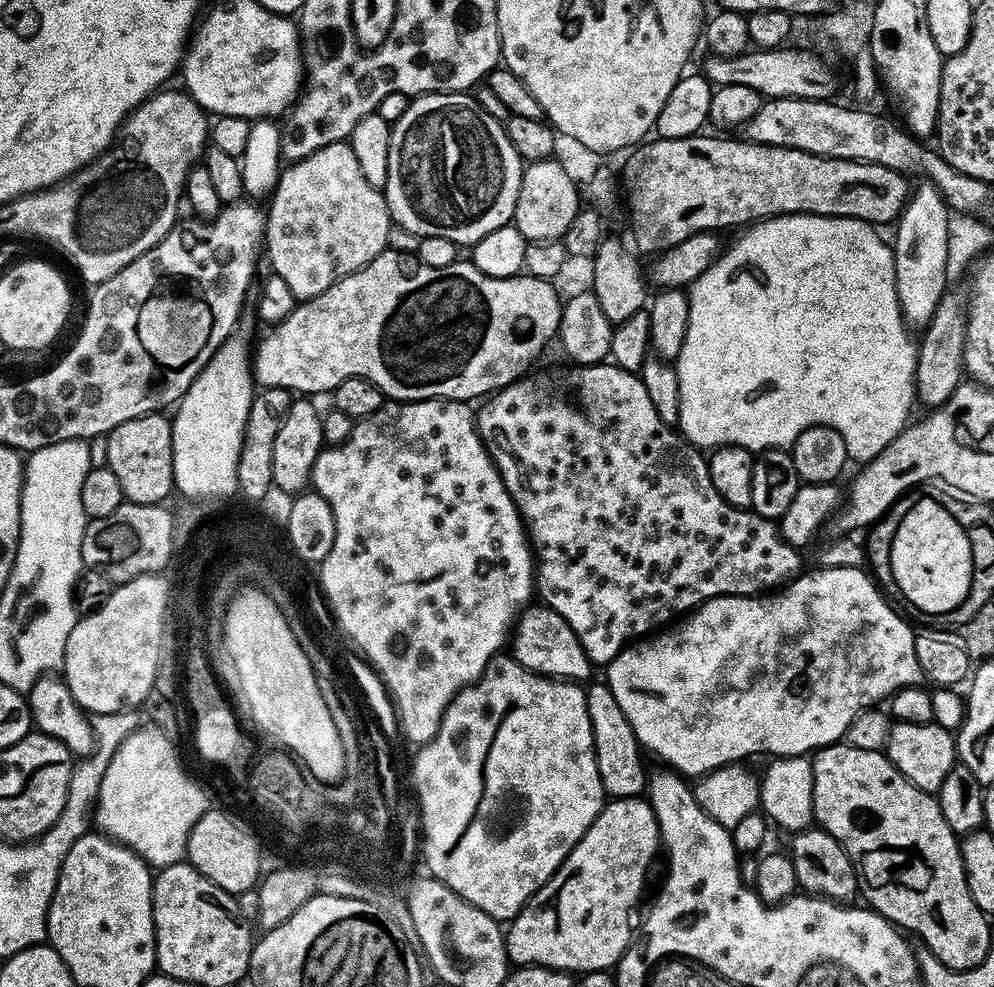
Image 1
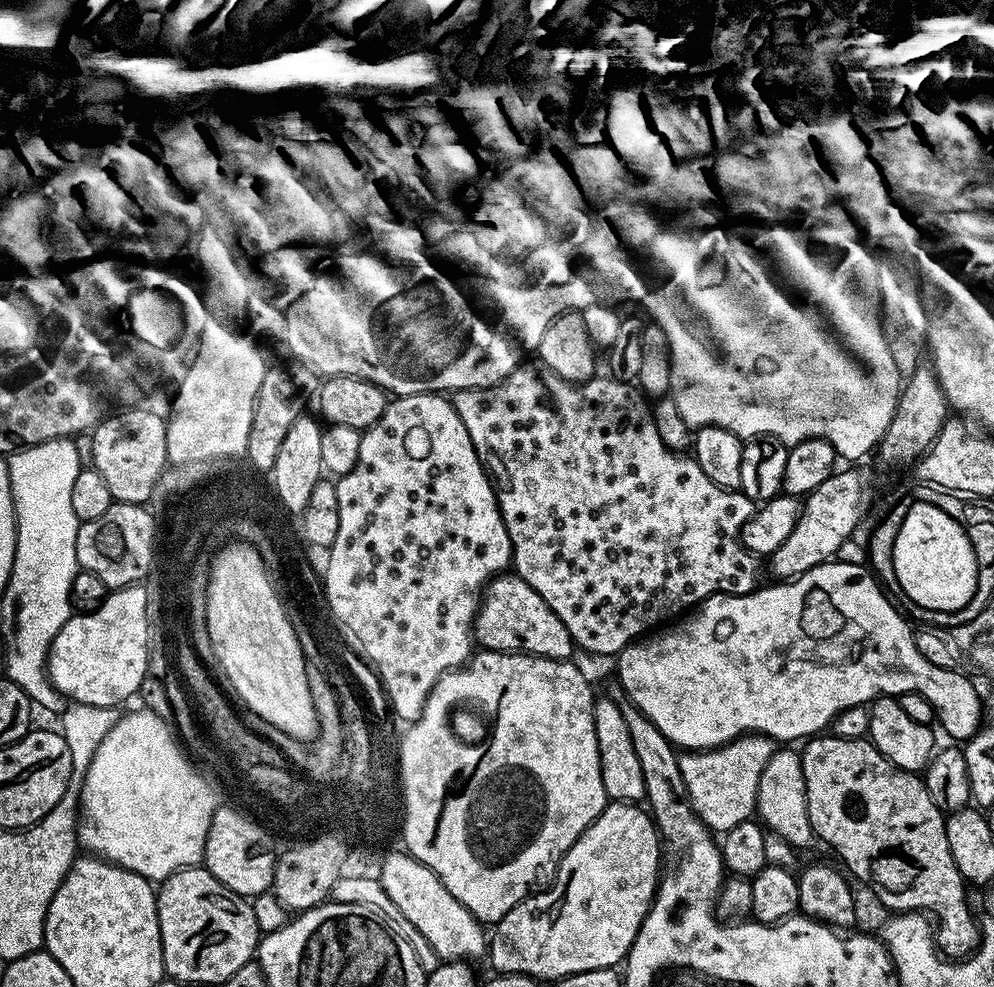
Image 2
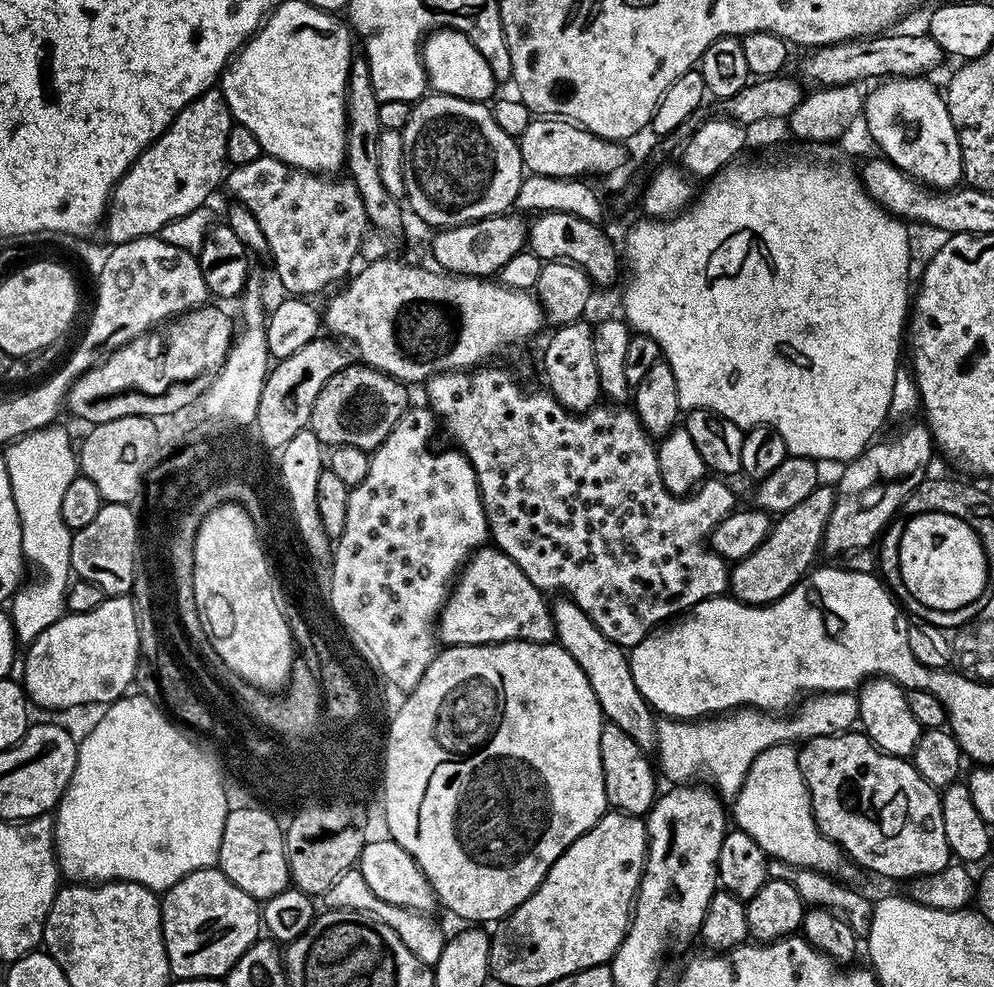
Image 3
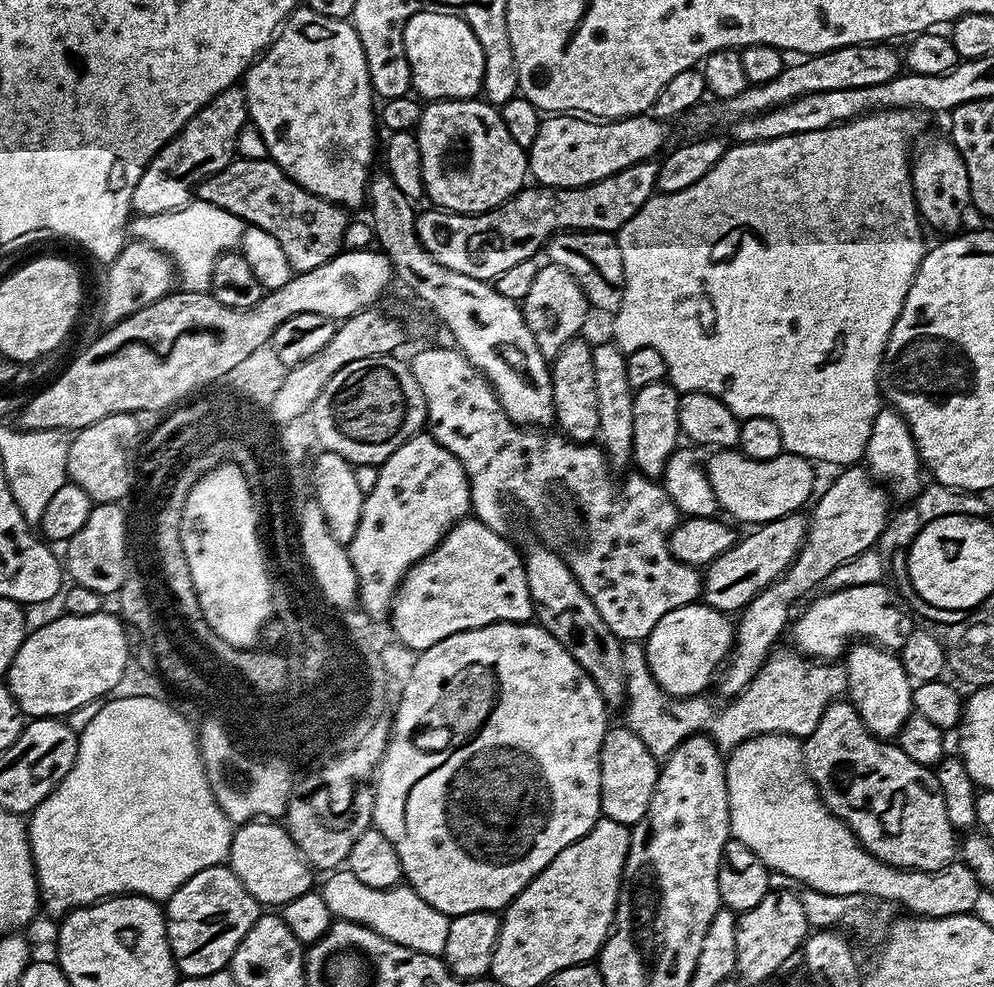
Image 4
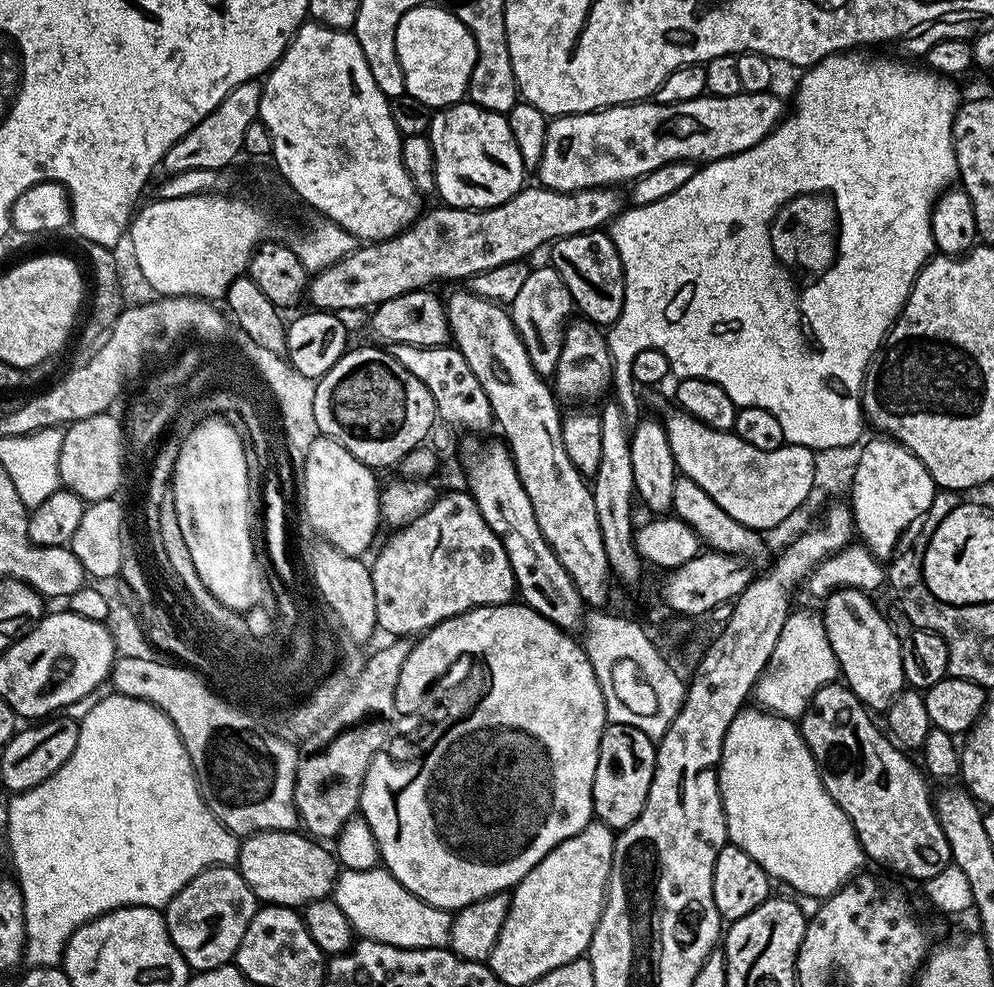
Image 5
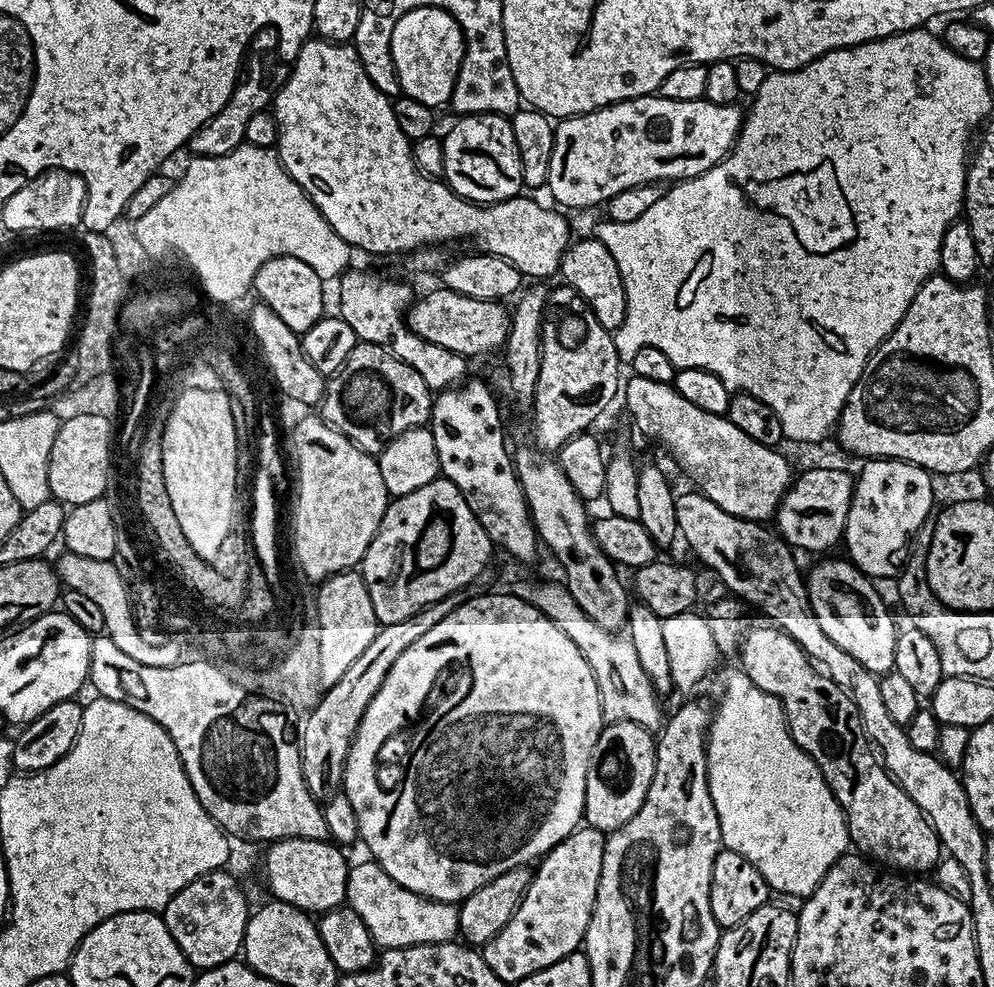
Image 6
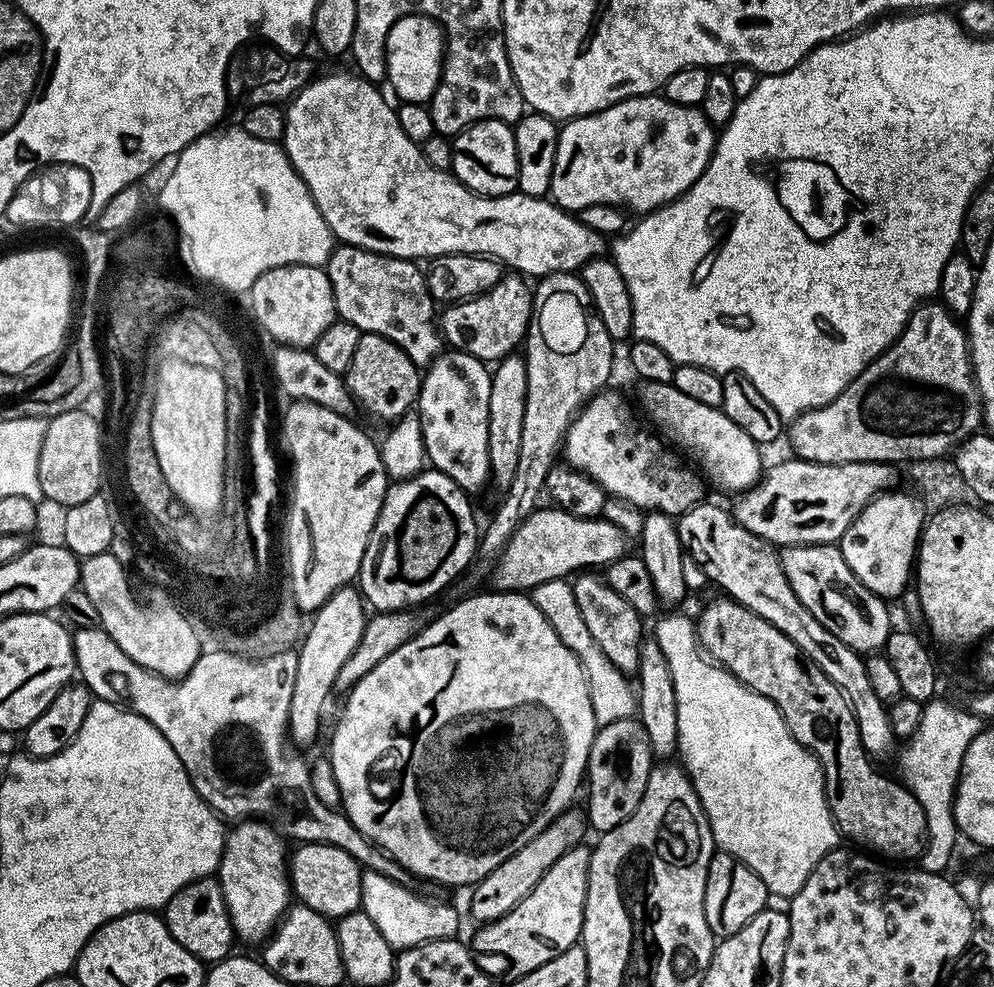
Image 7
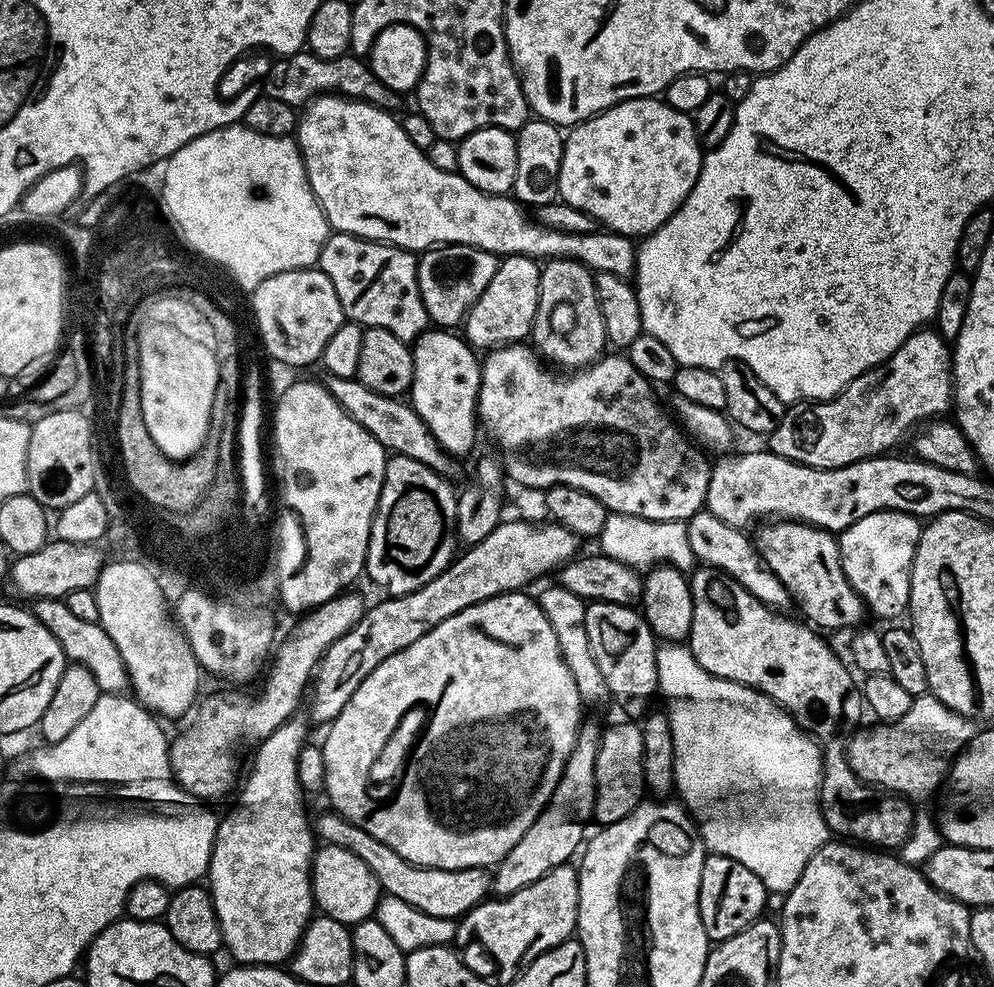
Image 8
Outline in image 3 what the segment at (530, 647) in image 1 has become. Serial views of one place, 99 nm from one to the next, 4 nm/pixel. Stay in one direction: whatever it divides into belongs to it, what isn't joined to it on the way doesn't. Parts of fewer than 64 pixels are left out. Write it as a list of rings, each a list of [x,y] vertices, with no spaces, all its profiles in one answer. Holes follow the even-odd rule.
[[[481,546],[463,564],[438,617],[441,645],[497,644],[503,640],[529,640],[547,644],[556,635],[545,593],[518,570],[518,565],[495,546]]]

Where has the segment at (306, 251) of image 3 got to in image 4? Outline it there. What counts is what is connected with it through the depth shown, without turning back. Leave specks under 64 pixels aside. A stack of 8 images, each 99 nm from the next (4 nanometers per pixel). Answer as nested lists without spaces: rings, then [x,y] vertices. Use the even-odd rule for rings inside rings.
[[[233,158],[228,165],[214,174],[210,174],[194,189],[195,199],[210,202],[210,206],[218,206],[230,214],[234,214],[245,225],[266,230],[266,234],[279,242],[286,258],[290,258],[293,273],[314,270],[314,266],[322,266],[322,262],[330,262],[344,248],[344,235],[350,223],[350,216],[339,204],[332,204],[321,196],[310,194],[298,182],[291,180],[282,169],[270,158],[267,160],[241,160]]]

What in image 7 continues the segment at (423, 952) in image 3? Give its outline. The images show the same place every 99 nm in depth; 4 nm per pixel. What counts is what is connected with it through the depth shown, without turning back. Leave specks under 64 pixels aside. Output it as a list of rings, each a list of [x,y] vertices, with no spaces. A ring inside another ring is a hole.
[[[364,872],[362,878],[362,902],[360,907],[371,918],[374,926],[382,933],[382,938],[390,942],[394,950],[413,948],[431,940],[450,940],[460,928],[460,912],[444,900],[431,900],[419,896],[407,888],[407,883],[391,880],[381,872]]]

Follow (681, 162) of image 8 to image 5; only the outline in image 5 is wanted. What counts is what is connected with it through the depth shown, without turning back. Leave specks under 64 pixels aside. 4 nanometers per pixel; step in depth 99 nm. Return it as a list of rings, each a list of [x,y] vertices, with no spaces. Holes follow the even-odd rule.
[[[772,90],[762,93],[743,91],[730,98],[705,94],[697,100],[681,104],[637,102],[619,104],[616,108],[601,108],[599,112],[580,112],[577,116],[555,117],[549,123],[546,146],[542,150],[538,169],[539,183],[556,192],[620,186],[623,185],[623,180],[637,180],[639,176],[658,170],[658,166],[666,166],[666,162],[711,162],[733,156],[742,150],[750,150],[750,146],[769,136],[786,115],[783,102],[774,93]]]

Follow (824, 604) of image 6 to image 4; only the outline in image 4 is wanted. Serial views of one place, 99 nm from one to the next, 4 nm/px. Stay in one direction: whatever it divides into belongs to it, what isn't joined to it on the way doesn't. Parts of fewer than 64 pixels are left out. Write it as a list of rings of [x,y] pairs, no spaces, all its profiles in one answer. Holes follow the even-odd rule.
[[[856,642],[847,649],[846,667],[848,670],[848,691],[846,696],[858,710],[864,725],[872,731],[873,736],[895,738],[902,730],[906,718],[912,715],[914,711],[912,706],[914,681],[906,674],[899,655],[895,651],[880,647],[879,644]]]

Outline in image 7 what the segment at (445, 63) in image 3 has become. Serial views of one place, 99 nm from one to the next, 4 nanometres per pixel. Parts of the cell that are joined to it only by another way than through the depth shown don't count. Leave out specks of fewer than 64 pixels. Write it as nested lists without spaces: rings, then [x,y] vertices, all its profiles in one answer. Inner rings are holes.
[[[403,16],[386,34],[386,84],[396,91],[397,101],[428,104],[436,93],[444,69],[444,29],[428,16]]]

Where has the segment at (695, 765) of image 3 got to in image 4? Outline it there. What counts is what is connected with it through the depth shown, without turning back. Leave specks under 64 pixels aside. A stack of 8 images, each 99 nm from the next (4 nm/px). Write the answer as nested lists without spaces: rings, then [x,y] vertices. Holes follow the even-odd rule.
[[[625,643],[623,650],[628,708],[626,726],[642,738],[642,746],[657,758],[667,758],[686,737],[697,734],[711,736],[721,750],[734,749],[752,736],[768,736],[771,732],[806,738],[818,726],[824,711],[848,691],[847,667],[836,662],[821,662],[796,650],[776,650],[739,696],[731,697],[725,708],[715,708],[704,694],[677,698],[663,692],[650,674],[648,659],[639,643]]]

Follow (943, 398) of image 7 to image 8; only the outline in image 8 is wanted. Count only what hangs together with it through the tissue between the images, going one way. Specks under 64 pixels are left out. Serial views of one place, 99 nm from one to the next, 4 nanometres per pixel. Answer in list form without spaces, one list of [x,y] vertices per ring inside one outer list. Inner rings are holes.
[[[925,326],[919,332],[914,332],[910,338],[906,338],[906,342],[902,346],[898,346],[898,350],[889,360],[883,360],[876,368],[863,372],[858,378],[854,378],[854,382],[850,382],[846,388],[833,396],[831,400],[822,400],[819,402],[797,402],[791,406],[785,407],[782,422],[767,437],[767,447],[774,453],[787,460],[793,460],[799,464],[805,464],[811,468],[841,468],[847,464],[853,464],[859,460],[868,460],[871,456],[888,454],[893,451],[892,448],[908,431],[911,433],[917,426],[923,425],[925,422],[931,421],[933,418],[940,418],[945,415],[944,412],[953,407],[952,398],[952,353],[950,351],[949,341],[941,338],[940,333],[931,327]]]

